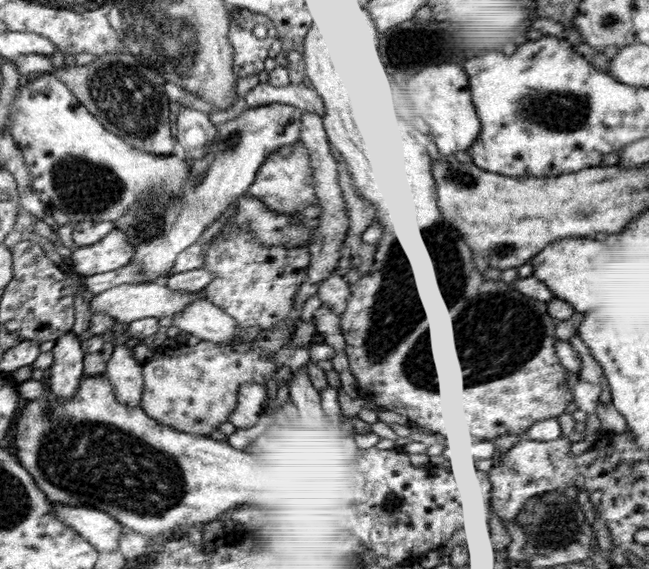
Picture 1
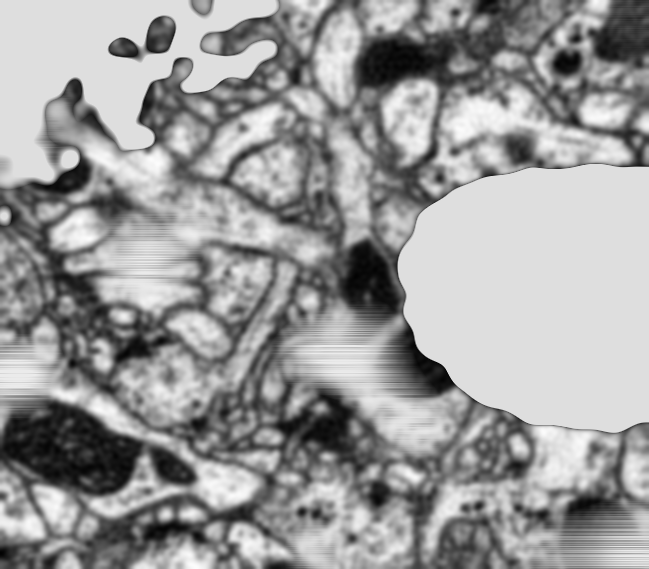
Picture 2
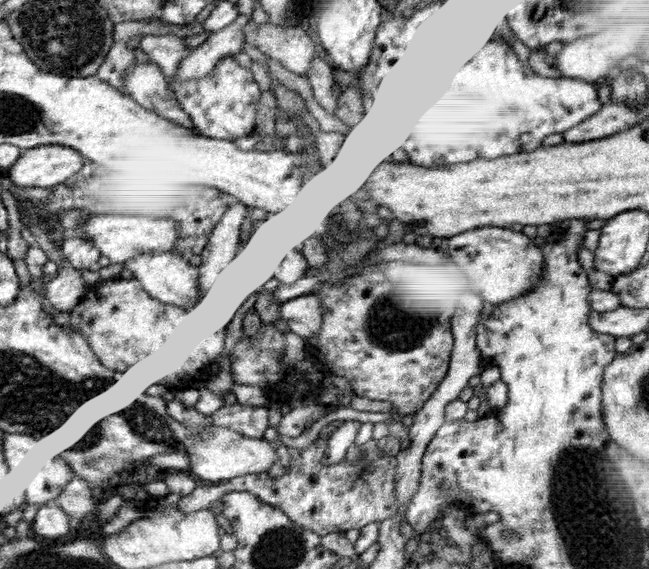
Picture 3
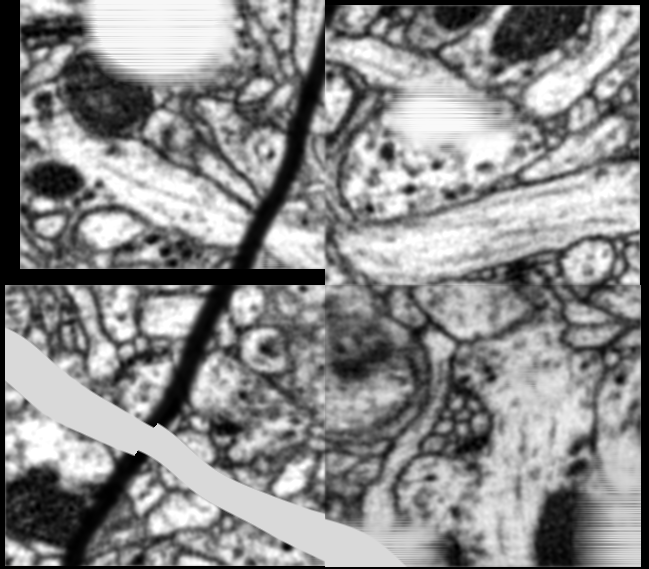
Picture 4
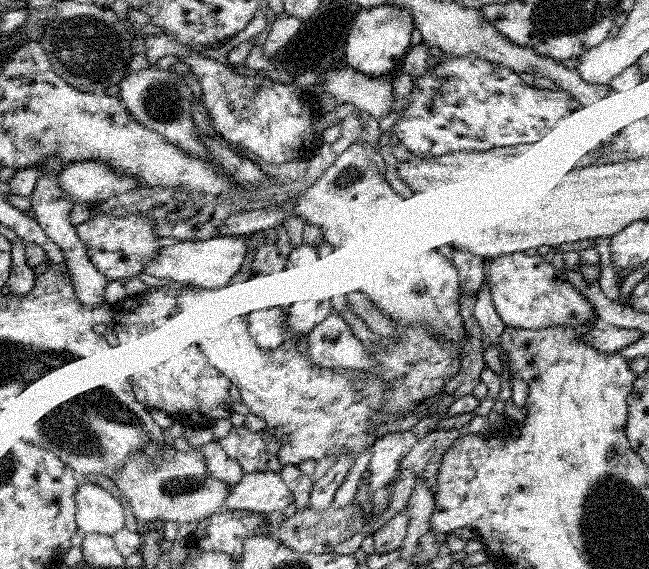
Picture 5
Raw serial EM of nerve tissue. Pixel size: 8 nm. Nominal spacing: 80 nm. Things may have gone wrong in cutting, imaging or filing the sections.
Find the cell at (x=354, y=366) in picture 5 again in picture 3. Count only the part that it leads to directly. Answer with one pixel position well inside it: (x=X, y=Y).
(x=304, y=315)

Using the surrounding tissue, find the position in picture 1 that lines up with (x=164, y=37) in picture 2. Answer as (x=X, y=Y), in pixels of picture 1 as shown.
(x=168, y=37)

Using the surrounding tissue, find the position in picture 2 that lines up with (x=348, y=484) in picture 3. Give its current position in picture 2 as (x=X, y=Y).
(x=362, y=528)

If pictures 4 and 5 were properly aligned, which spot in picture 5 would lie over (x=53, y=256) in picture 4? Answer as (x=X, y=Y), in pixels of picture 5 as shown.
(x=23, y=212)

